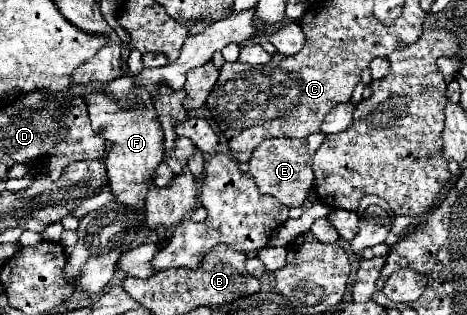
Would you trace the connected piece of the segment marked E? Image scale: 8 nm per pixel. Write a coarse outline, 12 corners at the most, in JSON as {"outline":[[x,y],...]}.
{"outline":[[324,133],[272,137],[252,151],[258,189],[302,207]]}

